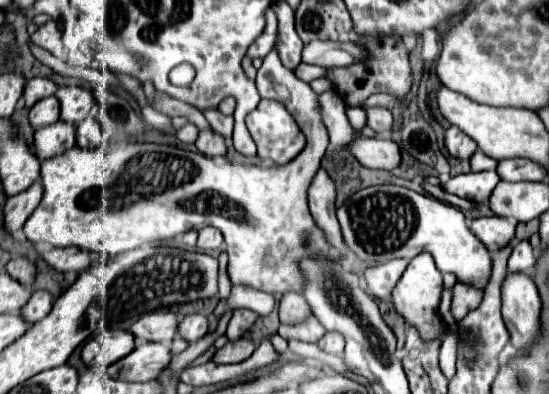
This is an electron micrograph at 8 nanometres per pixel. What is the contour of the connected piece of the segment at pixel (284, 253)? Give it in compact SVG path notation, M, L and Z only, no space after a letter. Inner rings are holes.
M276 50L264 58L257 70L255 83L262 98L272 98L286 106L306 136L304 150L292 162L270 168L232 162L222 164L200 152L188 152L154 142L120 140L108 148L74 146L42 164L40 178L44 184L44 198L24 224L26 238L34 244L48 242L52 246L76 246L118 256L144 244L158 244L190 230L200 232L206 226L214 226L222 232L226 242L227 272L232 284L246 284L270 294L284 294L288 290L300 292L302 276L296 264L298 258L314 256L318 252L326 252L334 258L324 234L308 212L308 188L314 180L314 174L320 170L322 156L326 154L328 134L318 114L318 94L306 82L296 78L292 70L280 64Z

